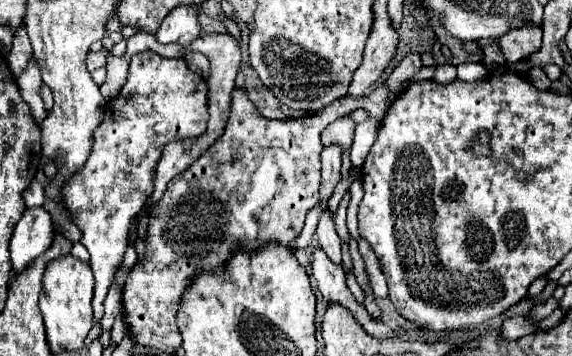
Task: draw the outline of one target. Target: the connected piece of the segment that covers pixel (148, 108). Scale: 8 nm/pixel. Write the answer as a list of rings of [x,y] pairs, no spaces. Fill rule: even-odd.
[[[152,50],[130,58],[128,80],[120,94],[108,102],[104,120],[94,130],[94,144],[86,164],[62,186],[62,198],[72,222],[82,230],[80,242],[90,252],[90,268],[96,278],[92,296],[94,324],[104,316],[102,302],[116,268],[124,260],[130,222],[154,190],[154,168],[164,146],[172,140],[202,136],[206,120],[206,80],[192,72],[184,58],[164,58]]]

